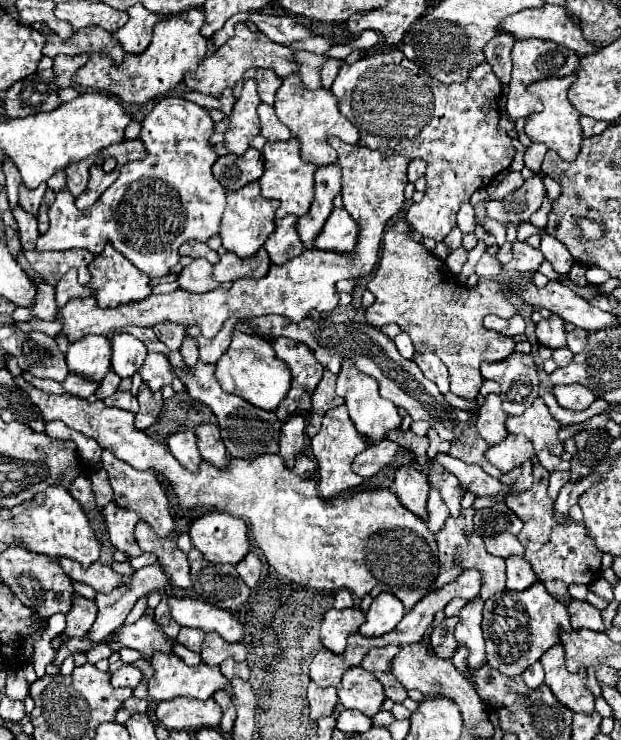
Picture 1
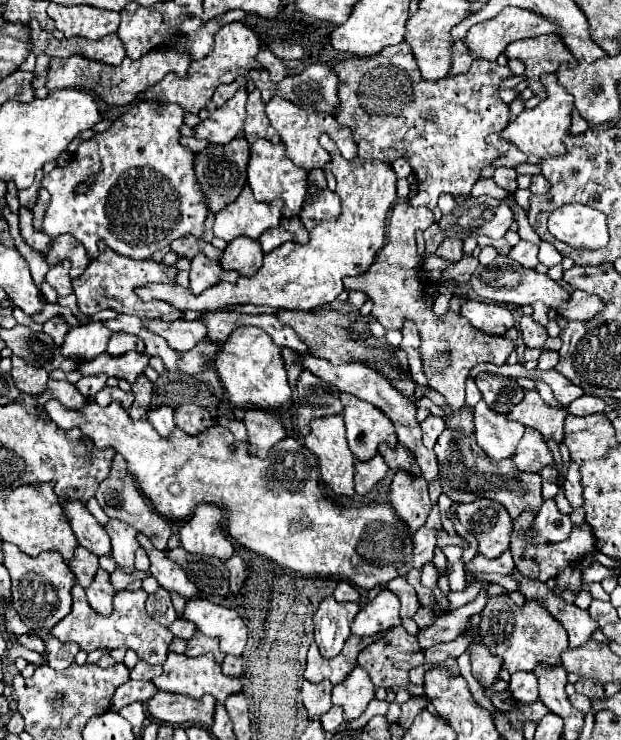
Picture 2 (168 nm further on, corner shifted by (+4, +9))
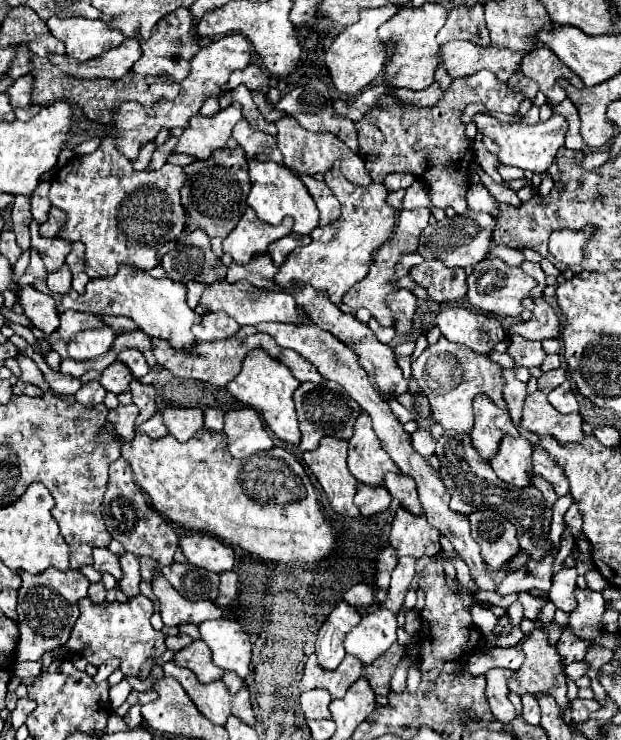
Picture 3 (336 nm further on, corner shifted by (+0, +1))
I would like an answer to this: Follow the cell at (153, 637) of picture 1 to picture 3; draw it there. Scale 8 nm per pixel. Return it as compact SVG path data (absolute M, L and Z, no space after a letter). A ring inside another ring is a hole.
M85 597L83 601L79 601L81 607L81 615L71 631L71 637L67 639L67 643L63 645L63 651L71 651L77 653L81 657L85 657L91 665L99 667L103 665L107 659L111 657L119 657L121 659L121 671L129 677L139 677L141 667L151 661L157 659L165 653L165 635L161 631L155 631L149 623L149 617L153 615L153 603L145 597L131 597L127 603L103 603L103 605L95 605L91 603L89 597Z

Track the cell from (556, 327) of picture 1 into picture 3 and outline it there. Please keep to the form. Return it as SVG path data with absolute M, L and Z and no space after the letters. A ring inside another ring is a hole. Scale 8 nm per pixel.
M513 335L509 339L509 349L507 353L517 361L517 365L523 365L523 367L535 367L535 365L541 365L543 359L545 359L545 351L541 347L541 341L529 341L521 335Z

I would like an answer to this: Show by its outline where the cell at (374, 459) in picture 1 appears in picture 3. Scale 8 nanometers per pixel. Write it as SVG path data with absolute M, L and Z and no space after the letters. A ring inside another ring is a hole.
M357 485L357 495L355 495L355 505L359 507L361 515L369 517L373 513L385 511L391 503L391 495L383 485L373 487L373 485Z

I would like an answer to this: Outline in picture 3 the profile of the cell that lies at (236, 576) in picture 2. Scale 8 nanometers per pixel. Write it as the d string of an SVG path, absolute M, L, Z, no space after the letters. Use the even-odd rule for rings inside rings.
M225 571L219 577L221 577L221 585L219 585L219 595L217 595L217 605L229 607L239 593L239 575L235 571Z

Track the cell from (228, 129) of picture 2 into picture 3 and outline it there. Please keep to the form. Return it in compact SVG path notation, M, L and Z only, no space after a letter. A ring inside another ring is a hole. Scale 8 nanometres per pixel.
M231 103L215 117L191 117L189 127L179 137L175 153L187 153L197 159L207 159L215 149L223 149L233 133L235 123L241 119L241 109L241 103Z

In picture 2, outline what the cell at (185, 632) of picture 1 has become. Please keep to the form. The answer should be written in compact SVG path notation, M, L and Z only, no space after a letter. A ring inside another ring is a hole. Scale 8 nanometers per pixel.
M175 619L171 625L169 625L169 631L175 635L175 637L181 637L181 639L191 639L193 637L193 633L197 631L197 627L191 623L191 621L187 621L187 619Z

